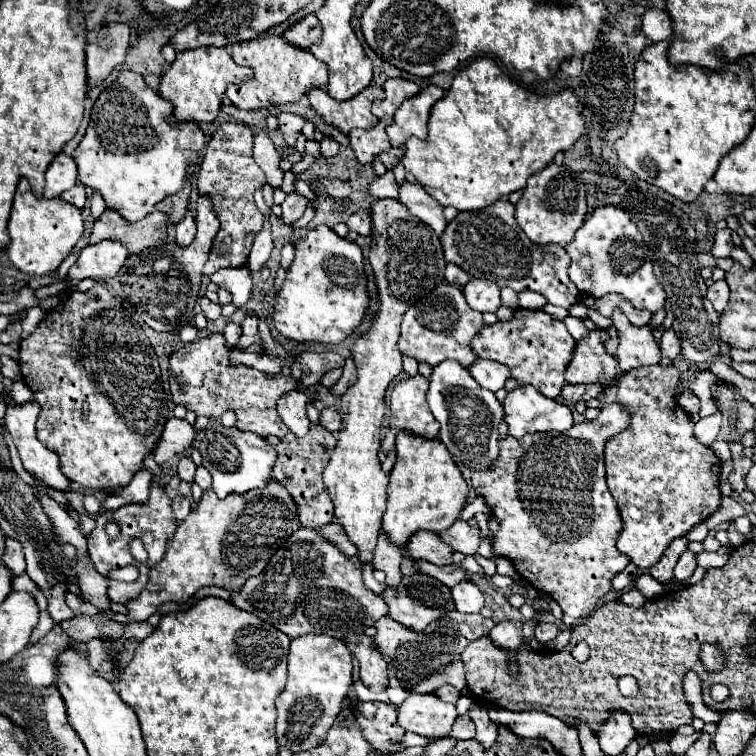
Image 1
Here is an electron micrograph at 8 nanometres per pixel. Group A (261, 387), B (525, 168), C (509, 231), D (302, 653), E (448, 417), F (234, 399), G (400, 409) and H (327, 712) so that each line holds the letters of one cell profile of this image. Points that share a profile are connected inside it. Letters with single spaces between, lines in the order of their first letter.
A F
B
C
D H
E
G

